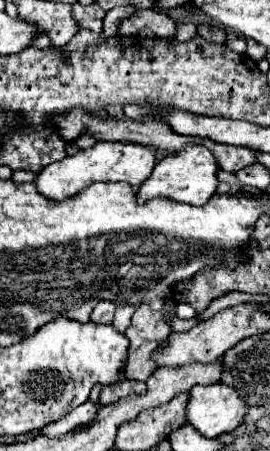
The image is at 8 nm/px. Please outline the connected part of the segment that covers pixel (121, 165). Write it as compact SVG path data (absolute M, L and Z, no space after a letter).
M97 141L93 147L81 149L73 157L65 157L63 161L45 167L37 175L35 185L45 197L49 197L53 201L63 201L67 197L73 197L75 193L79 193L81 189L89 187L95 181L125 181L131 187L139 189L141 183L153 171L155 163L157 163L157 151L147 145L119 143L119 141L115 141L115 143L113 141Z

